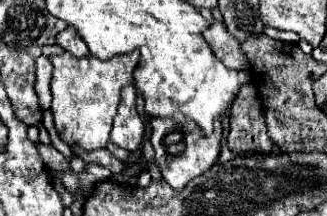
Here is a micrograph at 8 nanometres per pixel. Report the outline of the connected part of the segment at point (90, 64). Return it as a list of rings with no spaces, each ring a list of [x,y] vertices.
[[[63,52],[61,56],[51,56],[53,64],[51,112],[59,138],[65,144],[83,148],[87,152],[107,146],[113,116],[119,106],[119,92],[123,86],[133,82],[133,70],[137,66],[137,60],[139,60],[137,52],[115,56],[105,62],[91,54],[85,58],[75,58],[69,52]]]

